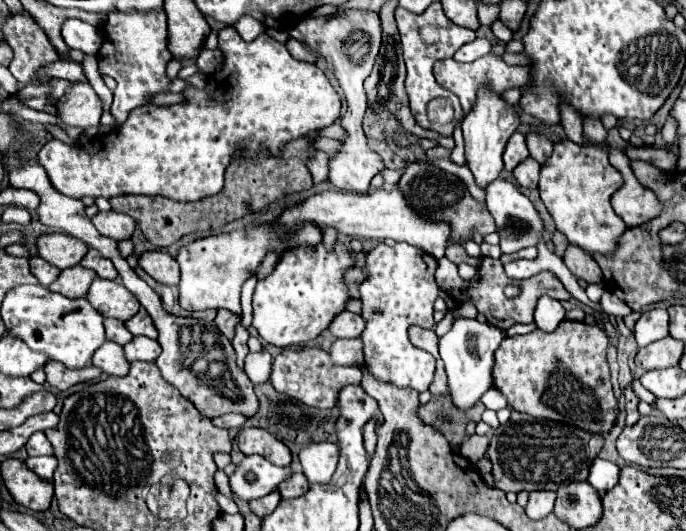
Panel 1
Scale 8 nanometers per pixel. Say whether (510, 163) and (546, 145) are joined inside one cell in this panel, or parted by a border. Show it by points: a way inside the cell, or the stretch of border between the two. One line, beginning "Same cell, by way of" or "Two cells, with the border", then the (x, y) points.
Two cells, with the border (525, 136), (526, 144), (529, 150), (529, 157)

